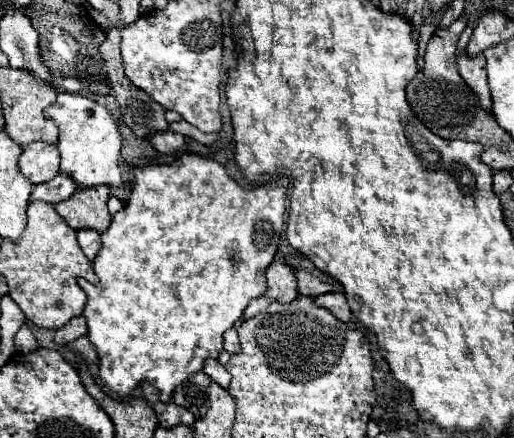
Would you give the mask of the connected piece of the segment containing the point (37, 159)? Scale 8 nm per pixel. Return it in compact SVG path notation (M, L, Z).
M31 142L29 146L25 146L19 158L19 168L33 184L41 184L59 174L59 162L61 158L55 144Z

